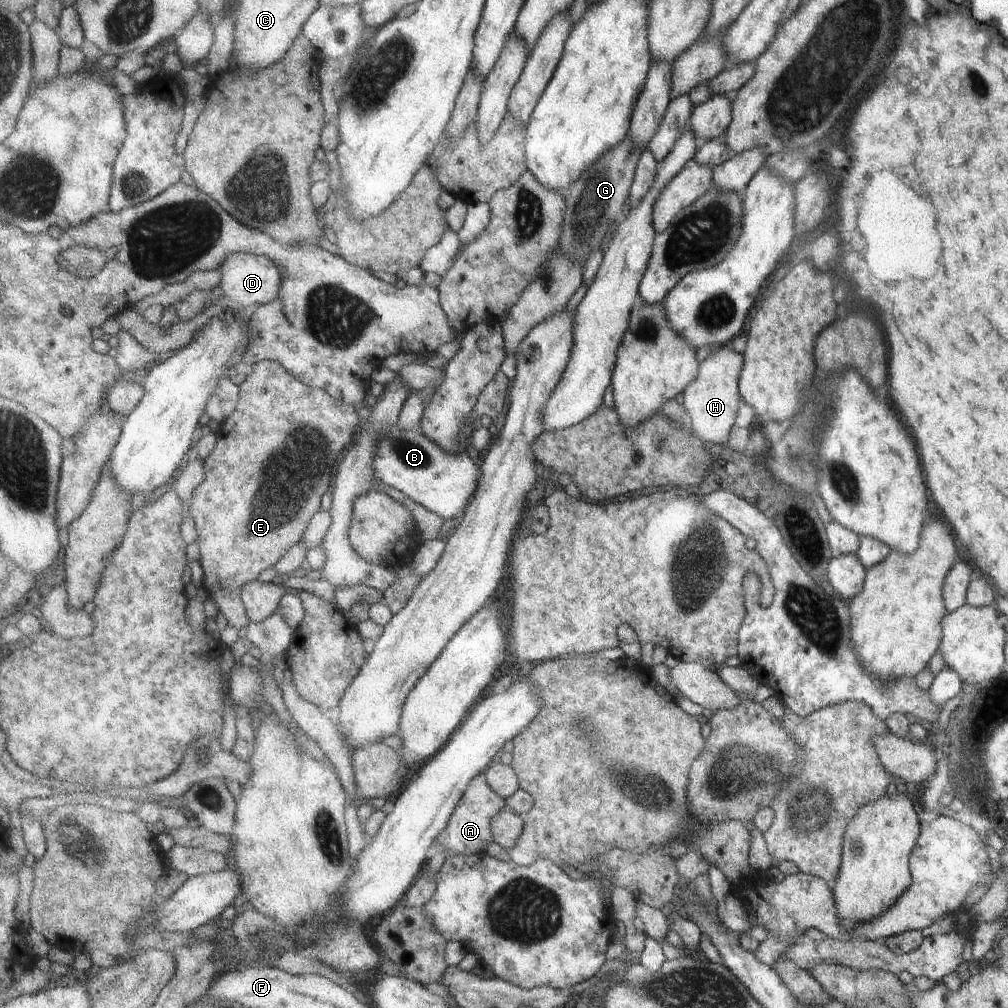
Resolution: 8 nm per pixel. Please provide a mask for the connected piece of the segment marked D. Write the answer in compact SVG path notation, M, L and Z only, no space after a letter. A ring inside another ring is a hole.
M235 253L222 262L222 281L220 288L223 296L234 300L236 306L266 305L280 297L282 271L270 258L253 253Z

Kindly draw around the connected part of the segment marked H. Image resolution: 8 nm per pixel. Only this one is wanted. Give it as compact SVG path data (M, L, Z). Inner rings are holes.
M730 345L713 349L700 364L700 373L696 380L683 393L682 404L688 412L688 425L703 442L723 446L729 442L729 436L731 436L733 426L736 425L742 401L740 393L741 359L742 354L734 351Z

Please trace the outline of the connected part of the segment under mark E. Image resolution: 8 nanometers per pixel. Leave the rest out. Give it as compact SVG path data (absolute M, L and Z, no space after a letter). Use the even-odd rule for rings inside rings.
M268 359L267 361L261 361L255 369L253 369L252 374L249 376L248 380L244 382L243 385L239 386L239 402L237 402L238 405L236 406L235 412L225 420L225 422L222 422L221 428L219 433L217 434L217 441L215 444L215 447L213 448L212 453L205 458L205 480L197 486L195 489L194 495L192 496L191 502L190 502L190 513L192 514L192 517L194 518L194 524L195 529L197 530L197 546L199 548L199 564L202 566L203 570L203 594L208 594L211 596L212 601L216 604L218 607L219 612L221 612L225 618L225 623L231 624L231 626L234 626L235 628L239 629L241 633L243 633L245 626L249 626L250 618L248 617L248 609L244 605L244 599L242 596L242 590L245 585L248 585L250 582L257 581L257 578L259 578L259 574L261 572L265 572L267 568L275 568L276 564L289 552L289 549L292 549L293 546L296 544L299 544L302 542L302 538L304 537L304 534L306 533L306 530L308 529L308 526L312 524L312 520L316 517L317 514L322 514L321 510L321 502L323 502L323 496L325 496L325 492L329 492L329 486L331 486L331 482L333 479L331 478L332 474L335 474L335 469L337 468L337 458L343 454L343 450L345 448L349 448L351 444L355 444L355 439L359 436L359 433L357 432L357 428L359 428L359 414L357 414L357 407L355 405L349 404L348 402L345 402L345 399L336 399L333 395L330 395L326 390L323 390L319 387L310 387L309 385L306 385L304 382L301 382L300 379L295 378L293 374L289 373L288 370L285 370L284 366L281 366L281 363L278 363L277 361L271 361Z

